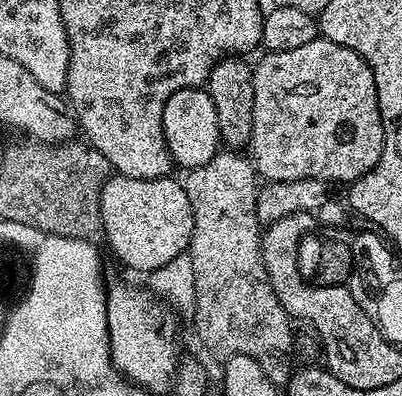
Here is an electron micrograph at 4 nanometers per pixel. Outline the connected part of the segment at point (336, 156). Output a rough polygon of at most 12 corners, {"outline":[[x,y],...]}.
{"outline":[[318,38],[253,69],[262,181],[379,162],[375,78]]}

